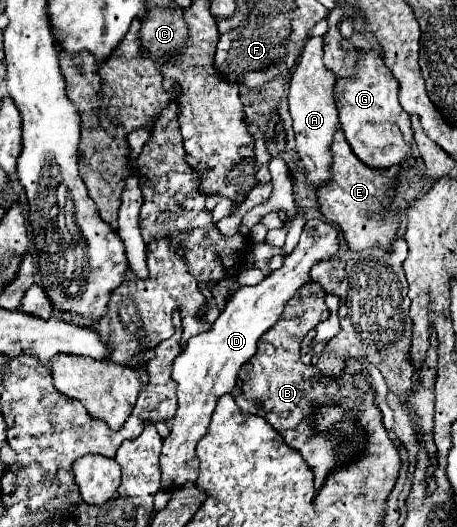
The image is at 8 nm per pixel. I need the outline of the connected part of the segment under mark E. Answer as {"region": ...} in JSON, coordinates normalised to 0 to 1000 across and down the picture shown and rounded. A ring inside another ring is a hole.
{"region":[[[746,245],[733,252],[729,294],[733,302],[724,317],[724,343],[702,355],[694,370],[702,404],[720,423],[746,435],[768,476],[794,476],[807,469],[834,469],[842,476],[856,476],[856,461],[869,454],[877,419],[869,412],[869,362],[856,362],[856,370],[847,370],[847,362],[851,347],[864,347],[864,340],[873,340],[873,317],[812,324],[812,317],[803,317],[777,298]]]}

